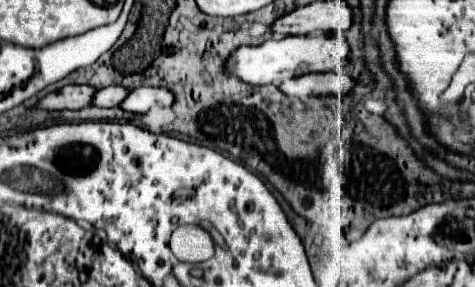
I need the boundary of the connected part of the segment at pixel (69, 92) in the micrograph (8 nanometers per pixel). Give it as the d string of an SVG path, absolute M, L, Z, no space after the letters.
M67 85L55 93L45 95L41 101L37 101L37 109L45 111L63 111L63 109L83 109L91 105L95 89L89 85Z

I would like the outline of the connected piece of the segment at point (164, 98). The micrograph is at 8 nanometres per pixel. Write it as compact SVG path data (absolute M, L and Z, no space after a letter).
M139 87L139 89L133 89L125 101L121 101L121 109L129 111L129 113L135 113L135 115L143 115L155 105L169 107L171 101L173 101L171 97L173 95L171 95L171 91L167 93L167 89Z

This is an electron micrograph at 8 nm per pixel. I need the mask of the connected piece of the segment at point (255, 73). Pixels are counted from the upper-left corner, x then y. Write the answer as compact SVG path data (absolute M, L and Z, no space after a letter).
M343 35L327 37L281 37L267 39L261 45L241 45L225 59L225 73L235 75L239 81L247 85L281 85L285 79L307 75L307 73L327 73L327 71L343 71L347 65L349 47Z

